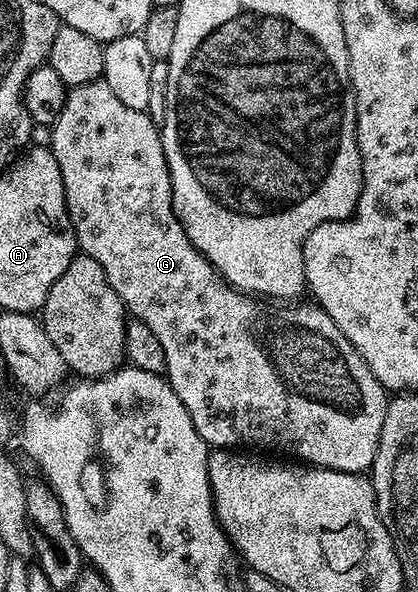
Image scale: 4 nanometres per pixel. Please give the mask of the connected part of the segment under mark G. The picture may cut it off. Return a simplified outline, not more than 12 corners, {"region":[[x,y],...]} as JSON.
{"region":[[51,124],[76,242],[212,449],[359,475],[389,396],[315,301],[230,286],[160,128]]}

